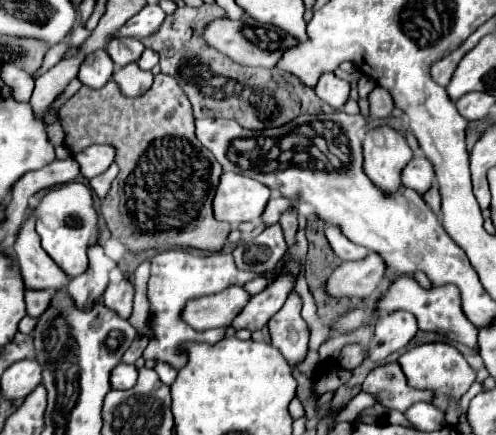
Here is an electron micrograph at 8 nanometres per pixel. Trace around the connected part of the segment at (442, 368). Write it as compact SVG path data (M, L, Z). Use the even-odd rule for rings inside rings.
M429 342L429 344L421 344L421 346L415 346L411 350L407 350L401 358L399 358L399 364L407 376L407 380L411 382L411 386L415 388L429 388L429 390L435 390L435 400L433 404L441 410L447 408L447 398L453 396L453 398L461 398L463 392L467 392L467 388L473 384L475 380L475 372L473 368L465 362L463 354L447 344L447 342Z

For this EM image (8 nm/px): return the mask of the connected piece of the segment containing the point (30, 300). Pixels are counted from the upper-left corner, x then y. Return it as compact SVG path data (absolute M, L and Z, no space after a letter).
M25 288L25 304L27 304L27 314L33 318L39 318L43 310L49 306L51 300L51 290L31 290Z

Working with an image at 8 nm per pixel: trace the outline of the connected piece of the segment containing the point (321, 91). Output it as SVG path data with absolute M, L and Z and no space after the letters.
M327 72L327 74L321 74L317 86L315 86L315 92L317 96L327 102L329 106L333 106L335 110L343 108L343 104L347 102L349 98L349 90L351 90L351 84L347 80L341 80L337 78L333 72Z

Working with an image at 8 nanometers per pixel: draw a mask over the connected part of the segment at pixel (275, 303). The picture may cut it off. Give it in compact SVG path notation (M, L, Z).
M279 274L263 292L251 296L251 302L247 302L241 314L233 320L233 328L249 328L251 332L263 328L271 320L271 316L285 304L287 294L293 290L293 286L293 274Z

